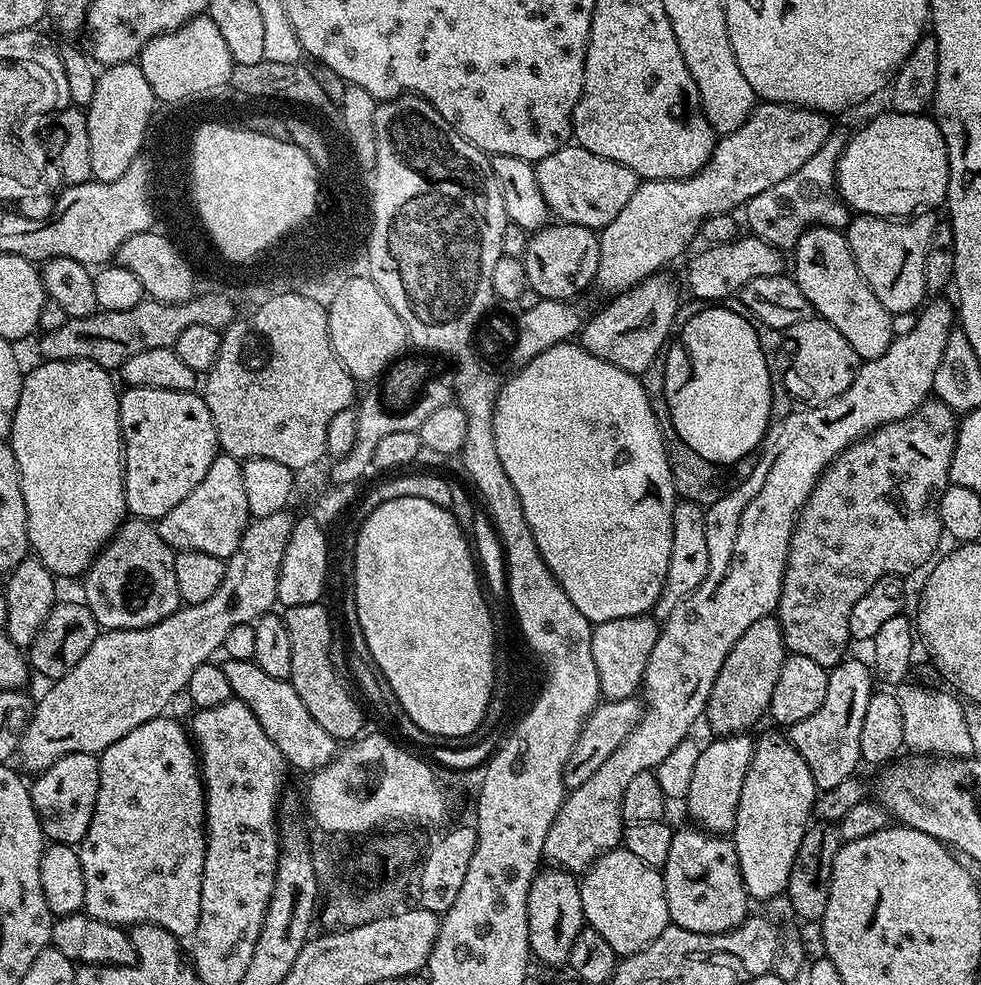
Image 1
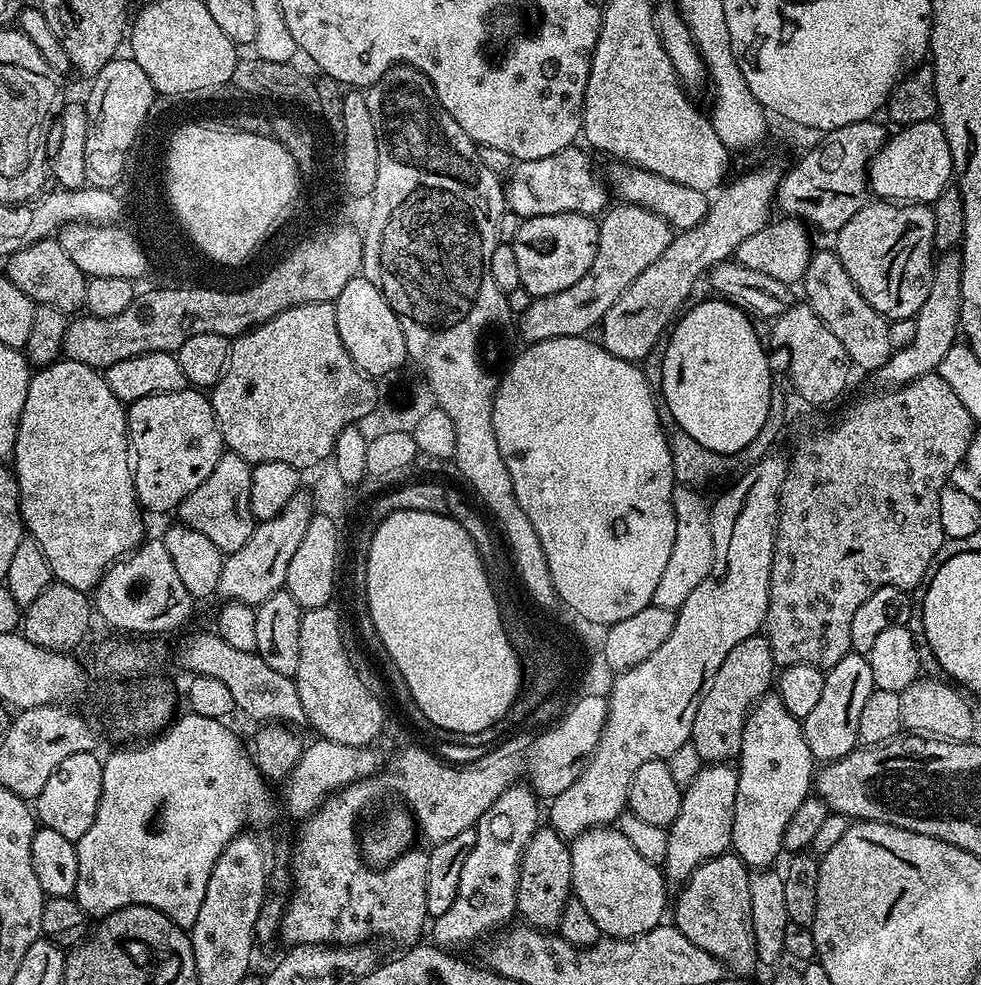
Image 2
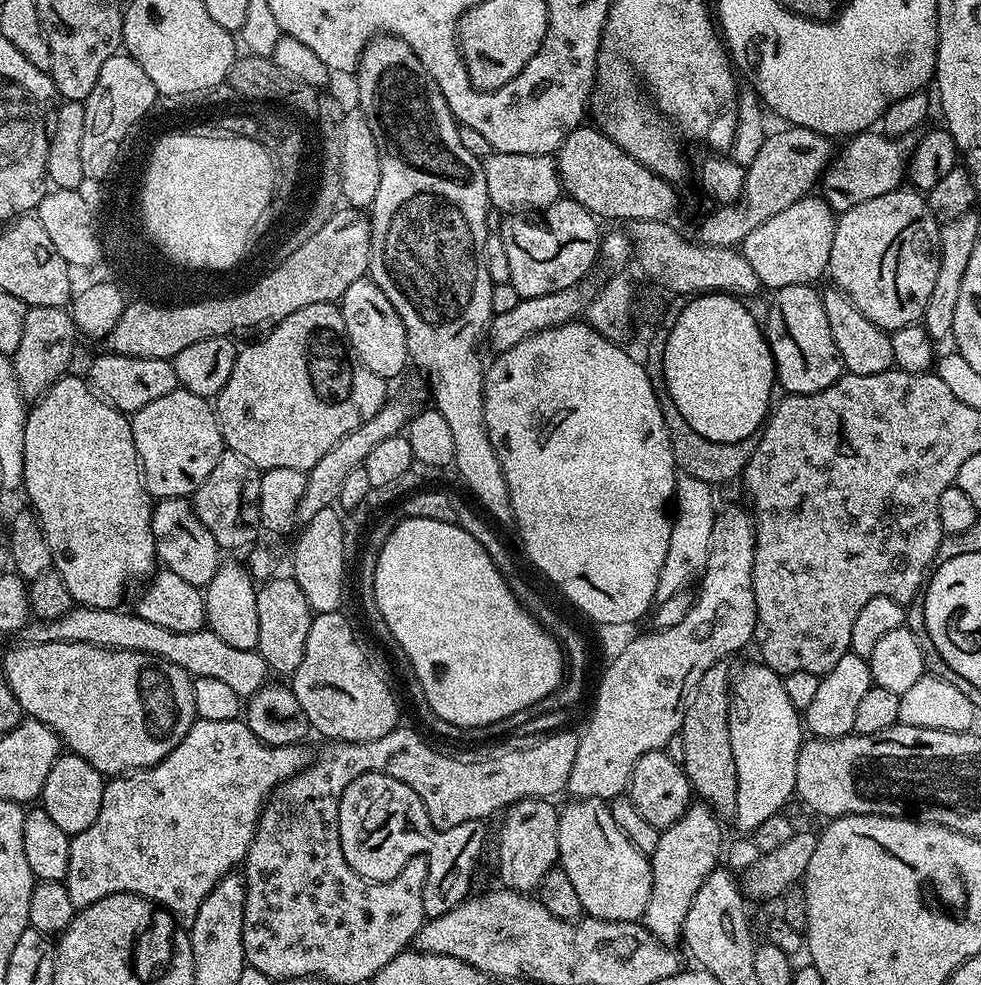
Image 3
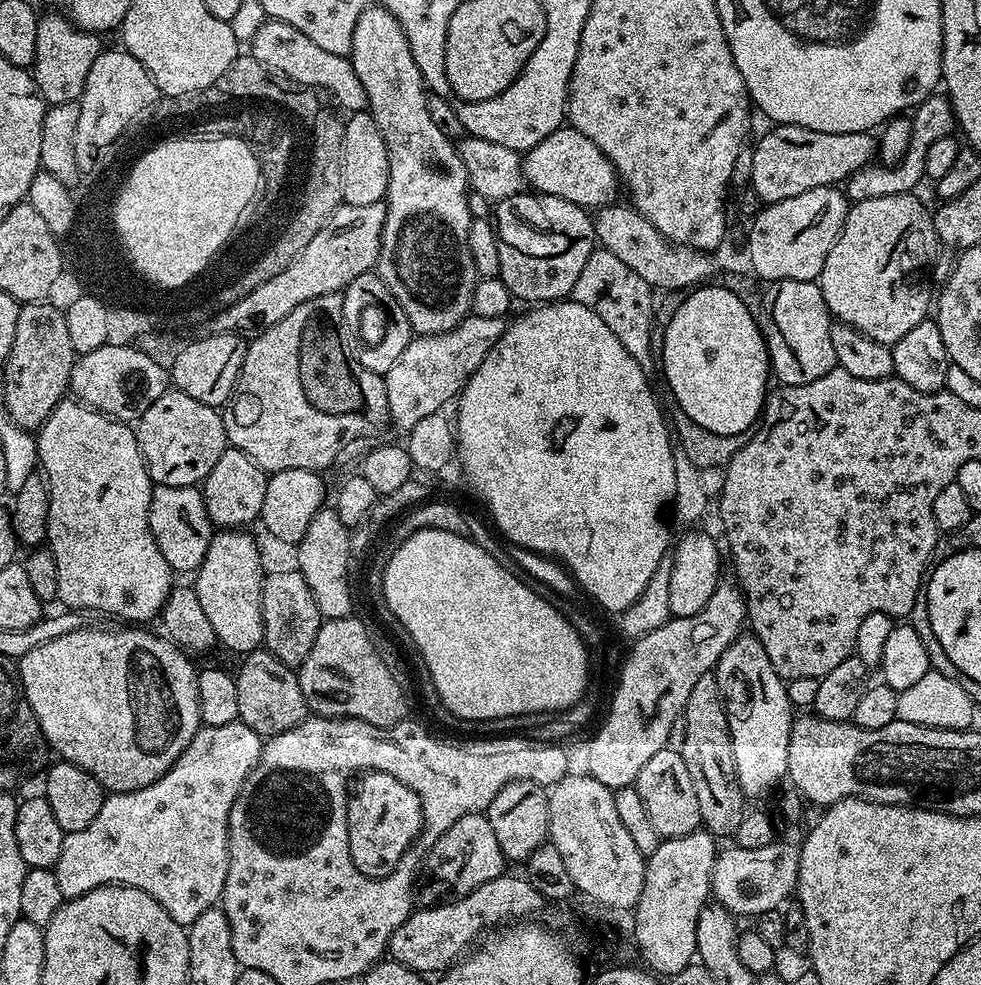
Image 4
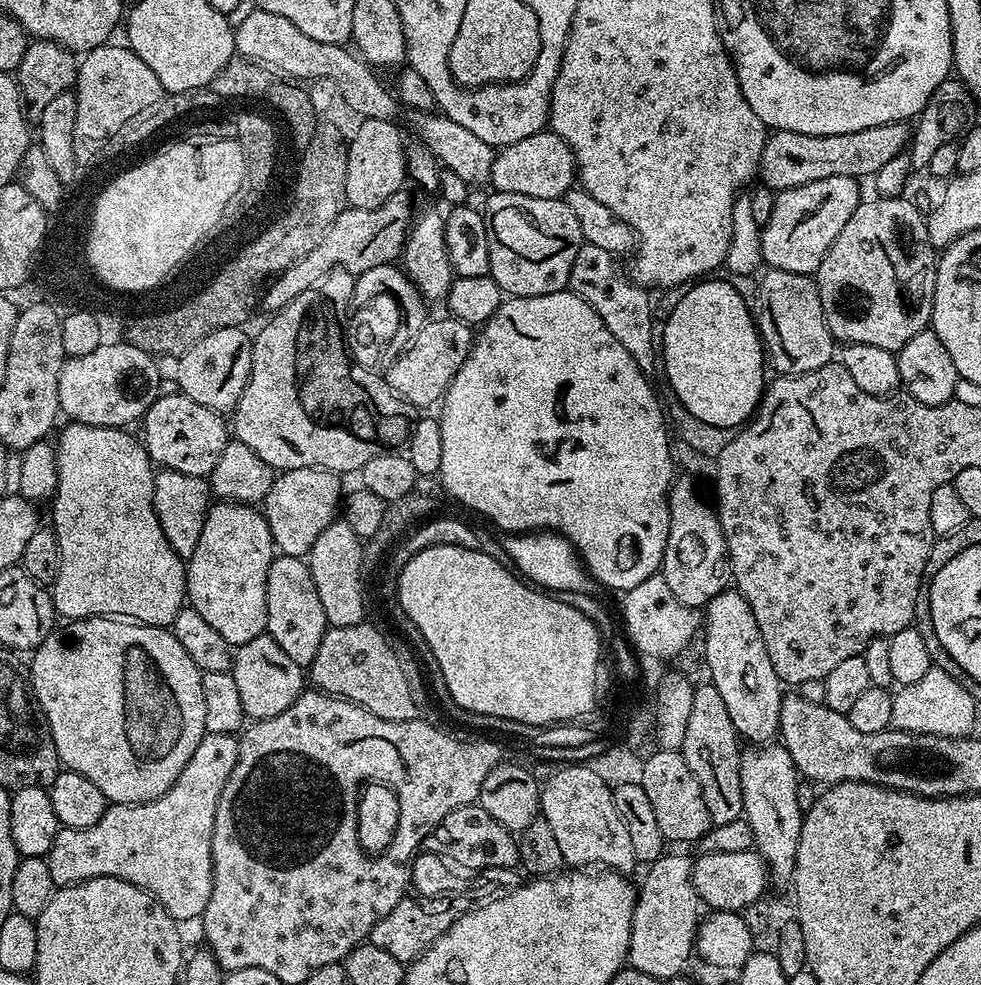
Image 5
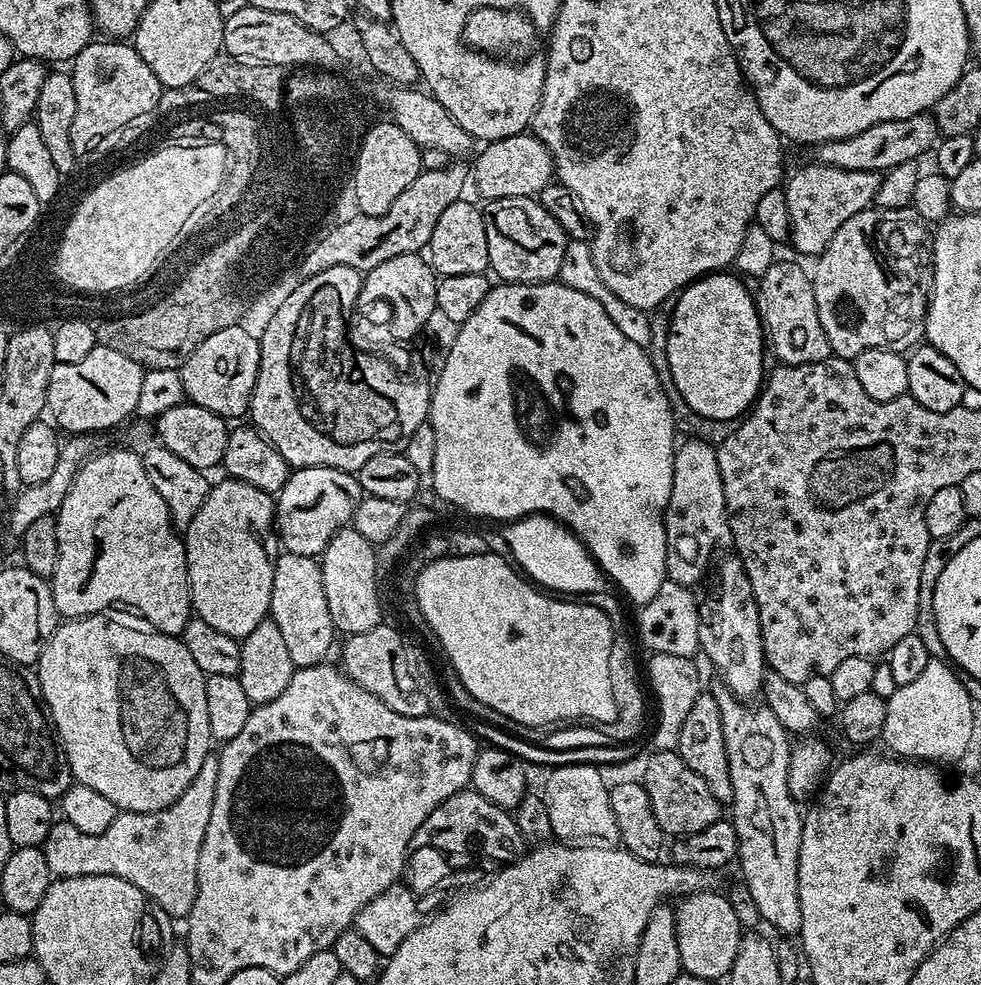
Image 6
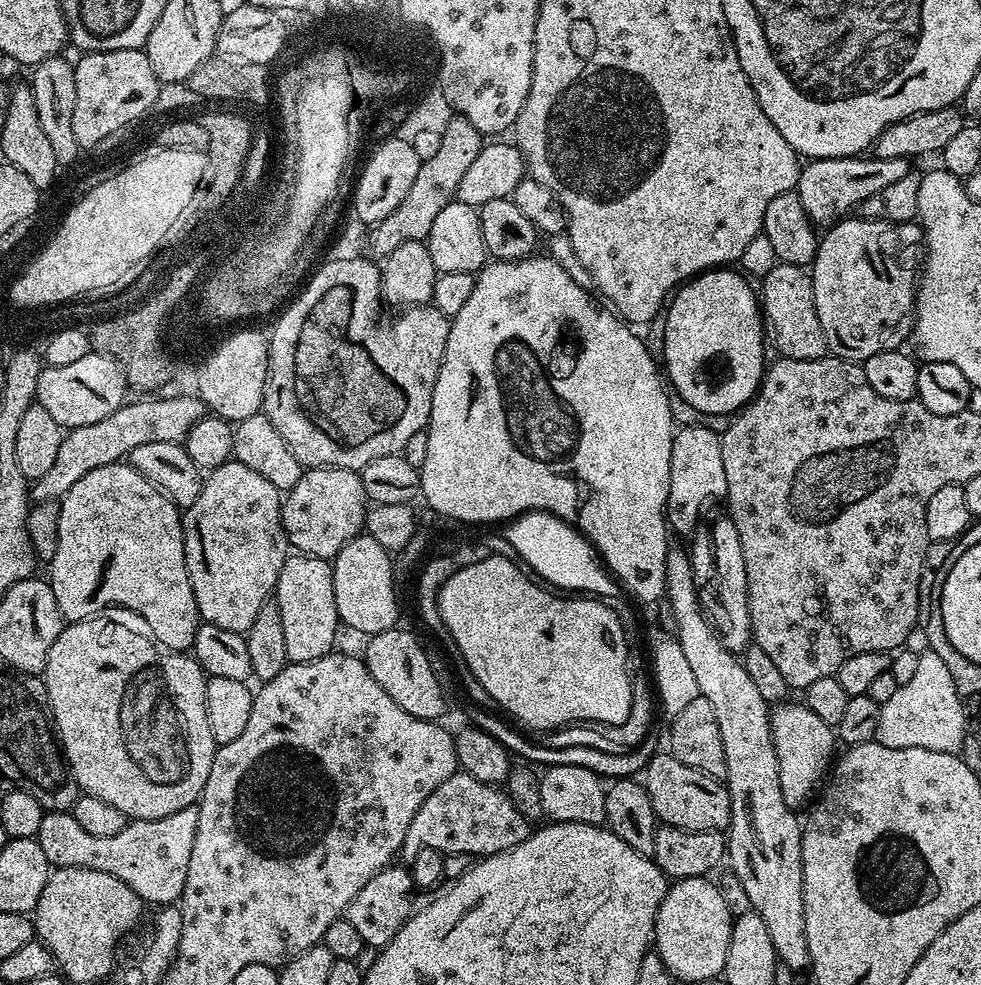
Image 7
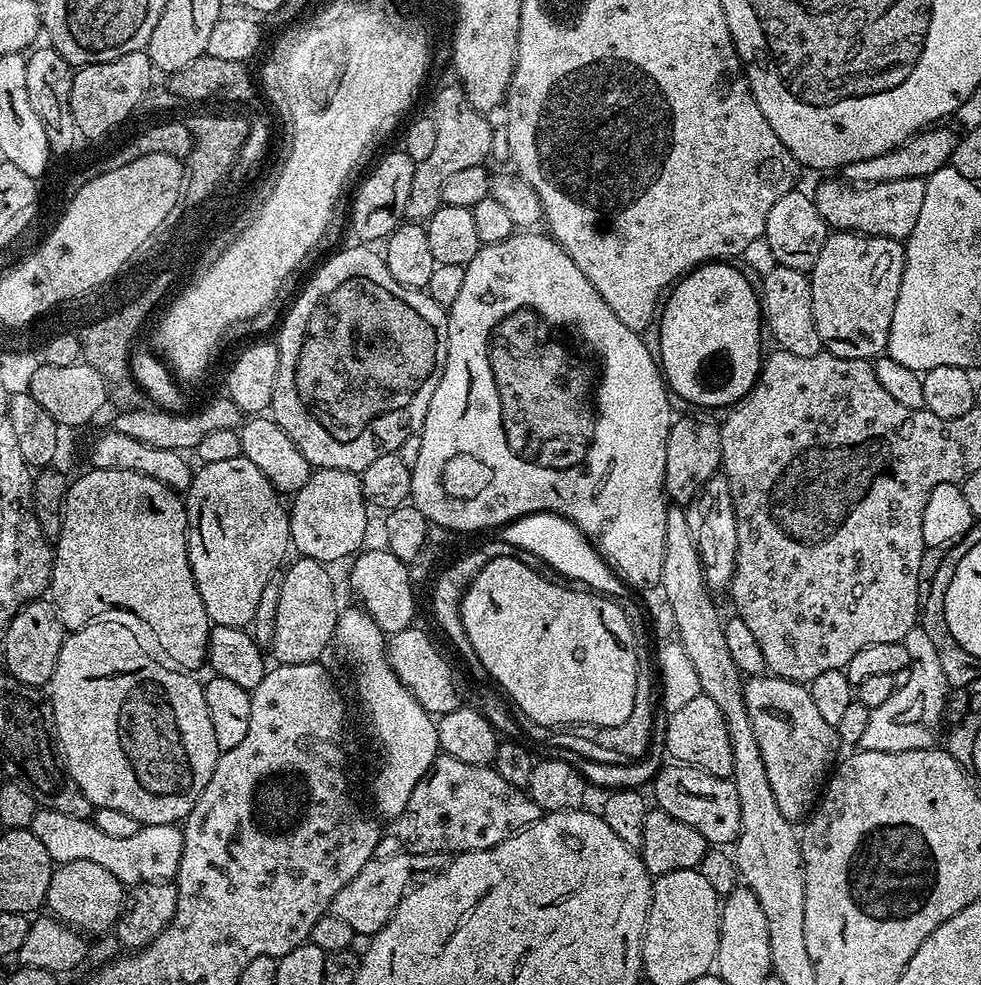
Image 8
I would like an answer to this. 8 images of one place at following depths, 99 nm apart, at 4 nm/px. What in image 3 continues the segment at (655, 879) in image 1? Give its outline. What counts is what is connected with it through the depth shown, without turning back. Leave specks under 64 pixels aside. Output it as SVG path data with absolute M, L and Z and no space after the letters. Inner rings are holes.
M576 798L571 802L558 812L558 864L570 877L585 913L594 920L639 921L650 902L651 859L618 830L605 801Z

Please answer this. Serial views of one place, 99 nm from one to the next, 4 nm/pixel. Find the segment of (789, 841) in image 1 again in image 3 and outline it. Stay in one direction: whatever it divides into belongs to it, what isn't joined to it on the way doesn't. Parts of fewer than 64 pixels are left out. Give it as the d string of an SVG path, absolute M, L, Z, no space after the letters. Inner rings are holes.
M762 662L755 663L737 672L735 669L728 698L730 750L734 750L734 766L738 774L734 824L744 834L755 833L756 828L766 822L766 818L781 815L785 811L784 803L793 799L798 754L806 736L801 713L786 695L781 676Z

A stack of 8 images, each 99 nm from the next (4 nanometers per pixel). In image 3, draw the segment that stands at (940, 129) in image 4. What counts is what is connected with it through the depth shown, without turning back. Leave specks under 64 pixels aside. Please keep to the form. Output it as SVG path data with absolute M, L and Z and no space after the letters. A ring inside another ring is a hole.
M880 130L858 132L847 141L844 149L837 151L831 164L824 169L818 188L823 200L839 214L858 206L862 202L870 202L870 198L882 198L882 194L890 194L905 183L908 162L912 159L912 151L916 148L917 137L905 134L899 138L889 138Z

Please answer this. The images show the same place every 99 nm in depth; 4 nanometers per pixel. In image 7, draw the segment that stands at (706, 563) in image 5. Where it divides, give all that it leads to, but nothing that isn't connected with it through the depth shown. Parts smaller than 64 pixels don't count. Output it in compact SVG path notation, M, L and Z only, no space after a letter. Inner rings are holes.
M685 424L675 429L670 450L670 490L666 523L673 533L685 538L695 533L705 515L704 503L711 496L727 497L726 466L722 466L721 433Z

